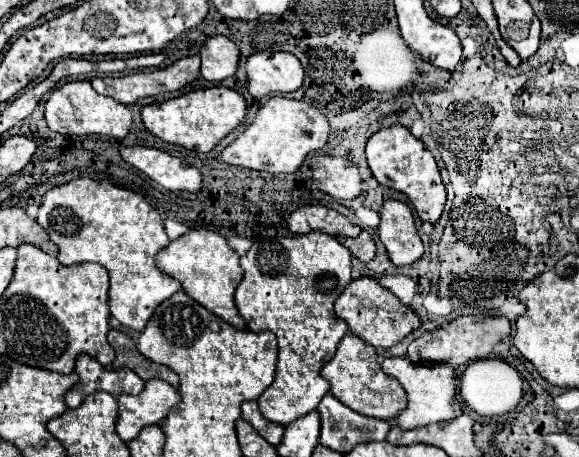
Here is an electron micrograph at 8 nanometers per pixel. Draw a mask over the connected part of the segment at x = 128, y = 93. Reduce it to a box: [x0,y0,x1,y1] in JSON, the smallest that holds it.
[89,56,201,104]

